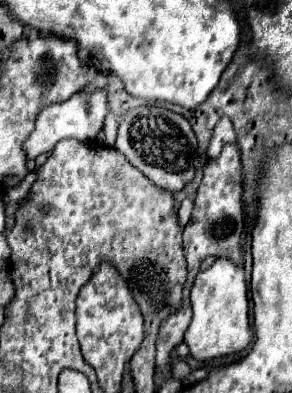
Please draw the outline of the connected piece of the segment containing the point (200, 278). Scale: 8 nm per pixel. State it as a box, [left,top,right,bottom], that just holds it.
[184,258,252,362]

